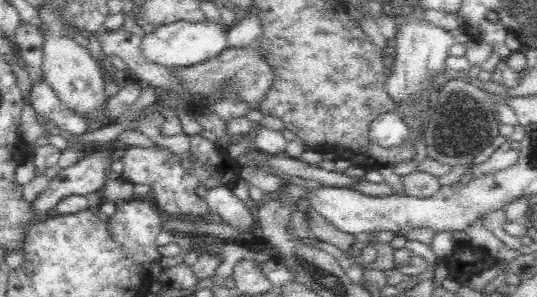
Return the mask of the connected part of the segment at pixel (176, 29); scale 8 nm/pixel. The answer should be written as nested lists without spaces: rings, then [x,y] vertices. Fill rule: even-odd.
[[[179,20],[173,24],[159,25],[156,29],[145,35],[141,35],[141,53],[147,61],[166,67],[193,66],[204,60],[217,56],[227,47],[227,32],[230,27],[224,23],[222,26],[209,22],[186,22]]]

